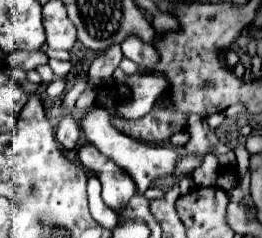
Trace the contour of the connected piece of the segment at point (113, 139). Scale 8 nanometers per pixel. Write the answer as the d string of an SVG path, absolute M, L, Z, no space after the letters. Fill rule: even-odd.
M93 106L85 112L85 116L79 120L81 132L85 134L85 138L97 146L105 156L109 156L121 170L125 170L135 186L137 186L137 194L145 194L145 190L149 188L155 178L161 176L171 176L175 170L175 162L177 162L177 150L173 146L155 146L155 144L143 144L139 140L129 138L127 134L119 132L111 122L109 122L109 112L105 108Z

